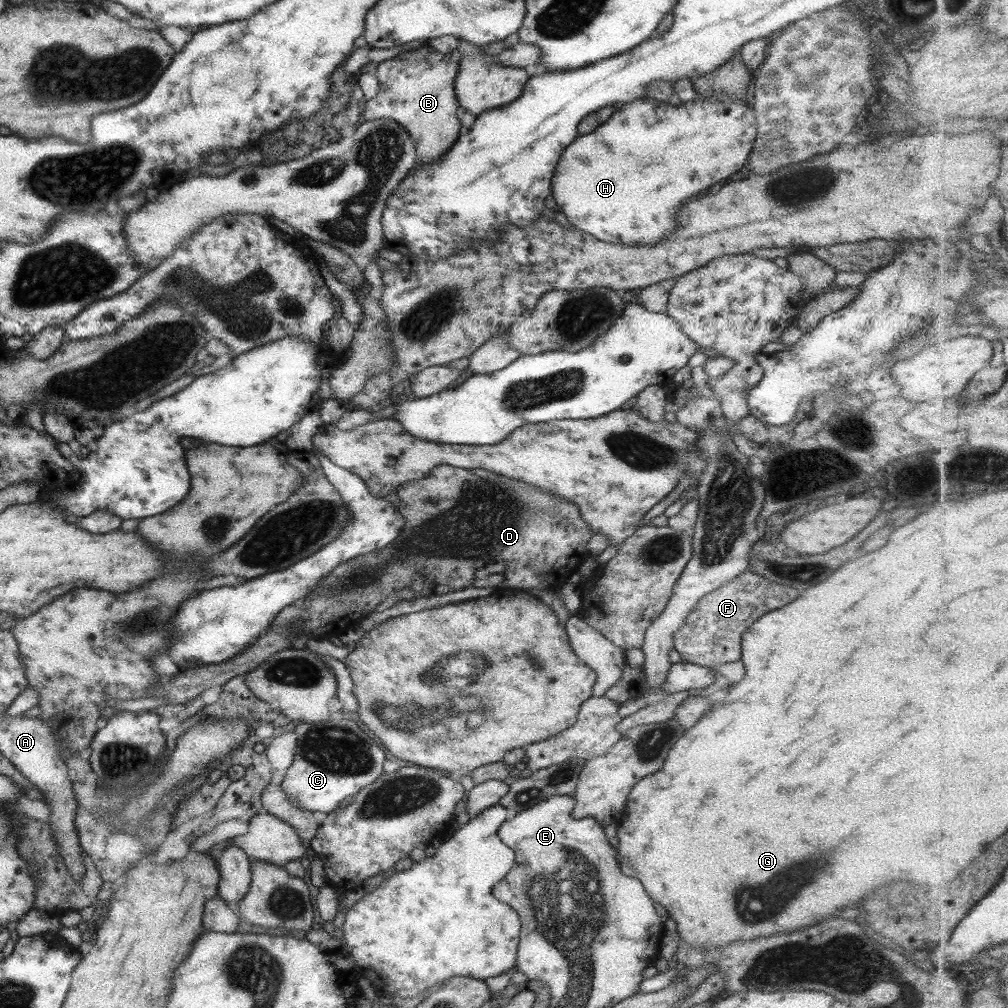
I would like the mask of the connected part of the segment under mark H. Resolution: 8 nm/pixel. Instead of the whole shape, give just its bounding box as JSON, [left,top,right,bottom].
[551,93,755,246]

